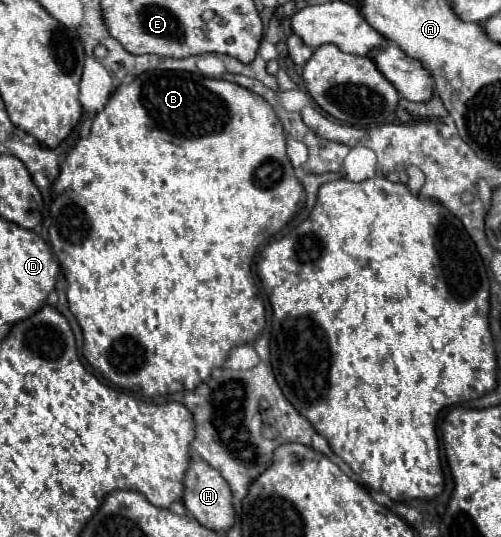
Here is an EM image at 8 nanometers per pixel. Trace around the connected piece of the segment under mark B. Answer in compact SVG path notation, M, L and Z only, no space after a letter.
M185 71L141 73L131 83L119 85L117 91L109 97L103 111L95 115L89 137L81 139L71 149L65 163L61 165L61 175L53 183L49 241L69 283L69 309L83 329L85 359L105 379L109 379L117 387L127 387L125 391L141 393L143 397L193 391L211 375L213 369L225 365L227 355L233 347L253 343L261 335L265 327L265 305L255 287L251 265L259 246L279 233L293 217L297 217L305 203L305 189L295 177L293 165L285 153L285 141L287 135L281 121L277 119L271 105L259 95L253 95L251 91L229 81L205 79L203 75Z

